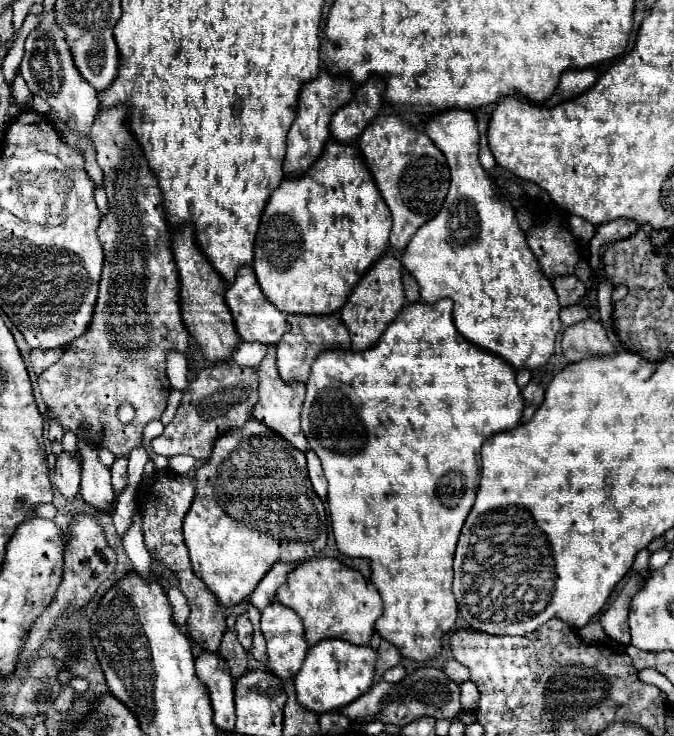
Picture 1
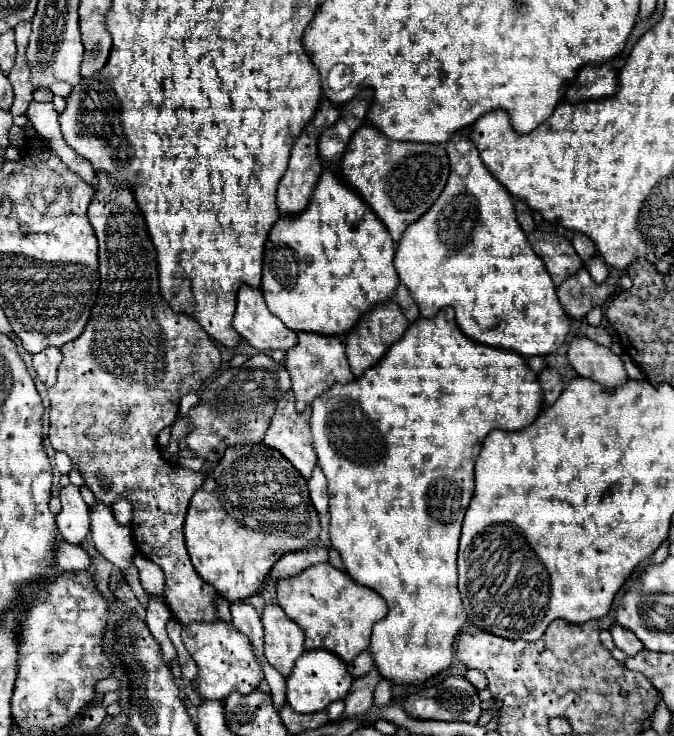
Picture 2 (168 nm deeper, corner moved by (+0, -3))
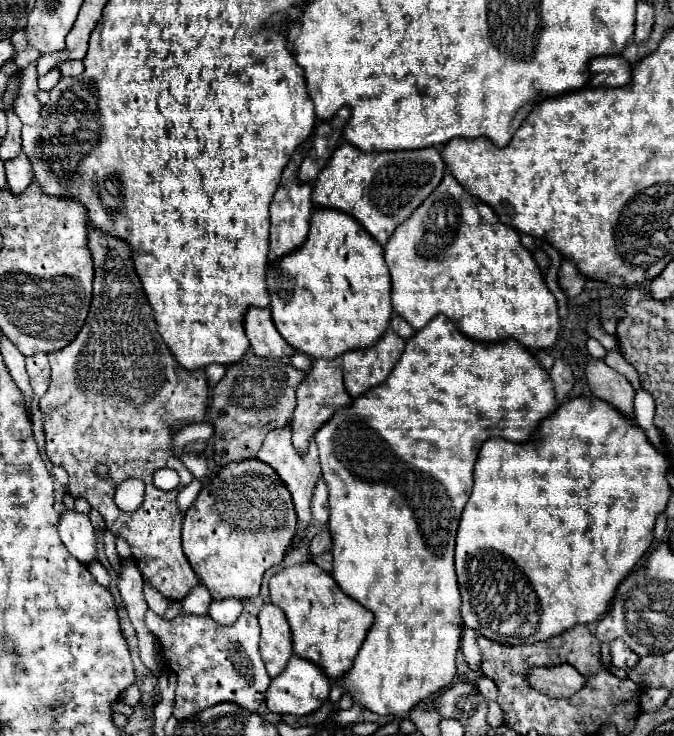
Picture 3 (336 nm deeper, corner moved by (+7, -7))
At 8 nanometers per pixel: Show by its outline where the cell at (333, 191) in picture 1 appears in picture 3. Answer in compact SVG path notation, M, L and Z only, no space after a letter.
M314 207L310 219L310 231L302 247L290 251L288 255L268 263L266 267L266 283L270 293L270 311L272 321L280 335L298 351L312 359L334 359L350 349L362 349L374 345L380 335L388 329L392 317L390 303L390 273L386 261L382 257L382 247L352 219L350 215L336 211Z

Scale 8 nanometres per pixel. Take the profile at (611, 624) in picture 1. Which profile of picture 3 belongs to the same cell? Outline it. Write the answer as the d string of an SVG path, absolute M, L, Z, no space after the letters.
M614 639L610 643L610 655L612 655L612 663L616 667L634 667L638 663L638 655L622 641L622 639Z

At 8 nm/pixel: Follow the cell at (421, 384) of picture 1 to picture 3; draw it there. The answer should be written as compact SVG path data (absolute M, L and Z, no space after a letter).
M436 315L424 329L416 331L408 341L402 357L394 365L388 379L372 389L368 389L364 395L352 399L348 407L338 409L328 423L324 423L316 431L316 443L320 449L320 465L322 465L322 479L328 485L328 499L330 499L330 521L328 529L332 535L332 555L334 555L334 571L332 577L340 585L340 589L362 603L366 609L374 613L374 625L370 627L366 641L362 643L352 669L346 673L344 683L332 685L330 691L330 703L338 705L344 691L348 691L364 708L378 713L378 715L396 715L406 717L408 711L418 703L434 693L438 693L442 687L448 687L452 677L456 675L456 651L460 647L462 637L462 617L460 617L460 593L454 573L454 539L456 529L460 521L460 513L470 497L472 491L472 467L478 457L478 451L482 443L494 435L502 435L508 441L528 441L532 431L538 427L538 423L548 417L558 407L558 401L554 397L552 381L548 373L540 367L540 363L534 359L534 355L524 349L518 341L502 341L502 343L478 343L468 339L458 331L458 327L446 319L446 315Z

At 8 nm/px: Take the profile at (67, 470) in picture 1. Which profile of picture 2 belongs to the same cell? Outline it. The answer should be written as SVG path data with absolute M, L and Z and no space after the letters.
M67 485L61 489L61 503L63 509L57 515L57 527L59 533L63 535L63 539L71 545L81 545L83 539L89 533L89 525L91 525L91 509L87 507L87 503L81 497L81 491L75 485Z

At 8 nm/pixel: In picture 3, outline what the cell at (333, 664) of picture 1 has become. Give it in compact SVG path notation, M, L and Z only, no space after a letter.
M292 655L288 661L288 667L278 677L272 679L266 691L266 705L270 711L278 715L290 713L290 715L302 717L320 709L328 701L328 693L330 693L330 679L324 675L324 671L320 671L320 667L316 667L314 663L308 663L306 659Z

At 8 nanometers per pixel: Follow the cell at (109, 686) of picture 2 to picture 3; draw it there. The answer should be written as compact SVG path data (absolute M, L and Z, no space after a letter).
M133 684L126 688L121 694L121 699L128 705L135 707L140 703L141 691Z

